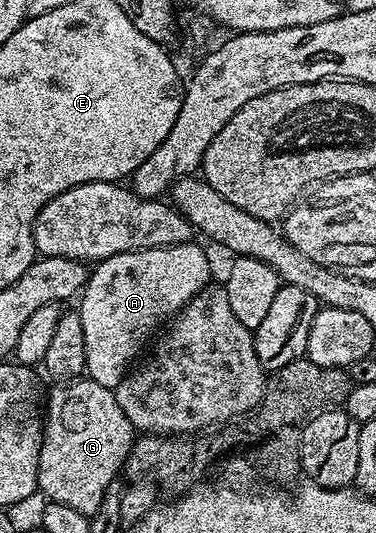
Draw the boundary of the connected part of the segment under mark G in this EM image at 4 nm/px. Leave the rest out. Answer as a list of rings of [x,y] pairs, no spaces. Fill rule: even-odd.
[[[82,377],[66,387],[67,395],[64,396],[63,402],[59,398],[46,399],[45,402],[45,421],[43,423],[43,443],[40,450],[40,464],[39,464],[39,482],[38,489],[41,491],[44,498],[48,502],[56,502],[57,504],[69,504],[69,508],[74,508],[77,512],[86,514],[88,516],[95,514],[97,508],[101,504],[101,500],[105,496],[105,492],[109,488],[111,482],[116,481],[120,477],[121,471],[127,465],[127,458],[131,455],[131,448],[135,444],[137,431],[132,426],[129,419],[125,416],[125,412],[121,412],[121,404],[117,404],[115,399],[115,391],[105,388],[101,384],[97,384],[92,378]]]

